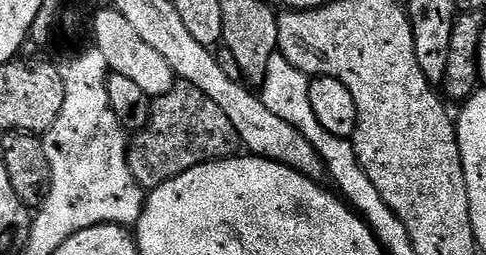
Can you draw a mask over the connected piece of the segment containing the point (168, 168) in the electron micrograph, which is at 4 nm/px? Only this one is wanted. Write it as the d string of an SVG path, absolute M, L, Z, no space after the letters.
M177 80L172 89L166 91L166 95L153 100L150 123L146 123L143 131L131 138L128 147L128 166L130 167L130 175L134 175L136 182L145 191L151 191L162 183L166 183L194 167L204 165L208 161L225 161L228 157L237 156L241 149L238 131L234 131L229 117L215 105L214 99L210 99L204 92L198 91L198 87Z

